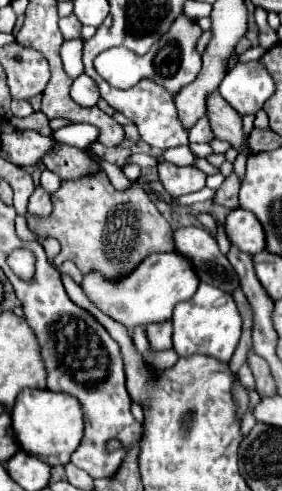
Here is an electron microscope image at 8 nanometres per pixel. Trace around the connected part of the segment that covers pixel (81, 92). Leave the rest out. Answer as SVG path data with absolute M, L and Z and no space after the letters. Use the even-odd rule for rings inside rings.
M82 74L74 80L70 96L80 106L96 106L96 102L100 100L100 90L96 88L96 82L88 74Z

